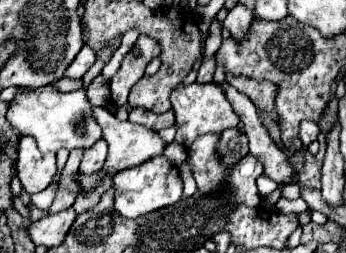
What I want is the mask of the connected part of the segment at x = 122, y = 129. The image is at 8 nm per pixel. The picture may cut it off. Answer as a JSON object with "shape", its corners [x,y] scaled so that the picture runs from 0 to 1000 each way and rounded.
{"shape":[[[272,423],[272,462],[277,462],[277,478],[289,486],[289,502],[295,502],[295,518],[301,518],[301,549],[312,557],[312,573],[318,573],[318,589],[324,589],[324,613],[312,613],[312,628],[306,628],[295,676],[289,676],[289,700],[283,700],[277,731],[260,739],[260,747],[243,747],[237,771],[254,771],[254,763],[272,755],[277,739],[289,739],[295,715],[301,715],[312,692],[335,692],[335,684],[347,684],[347,676],[358,676],[358,668],[382,668],[382,660],[393,660],[393,652],[405,652],[405,644],[416,644],[416,636],[434,636],[439,621],[468,613],[474,589],[486,581],[486,565],[480,565],[445,510],[428,510],[428,502],[410,502],[410,494],[387,494],[387,486],[376,486],[376,478],[341,478],[329,455],[318,455],[318,447],[312,447],[306,431],[295,431],[295,423]]]}

